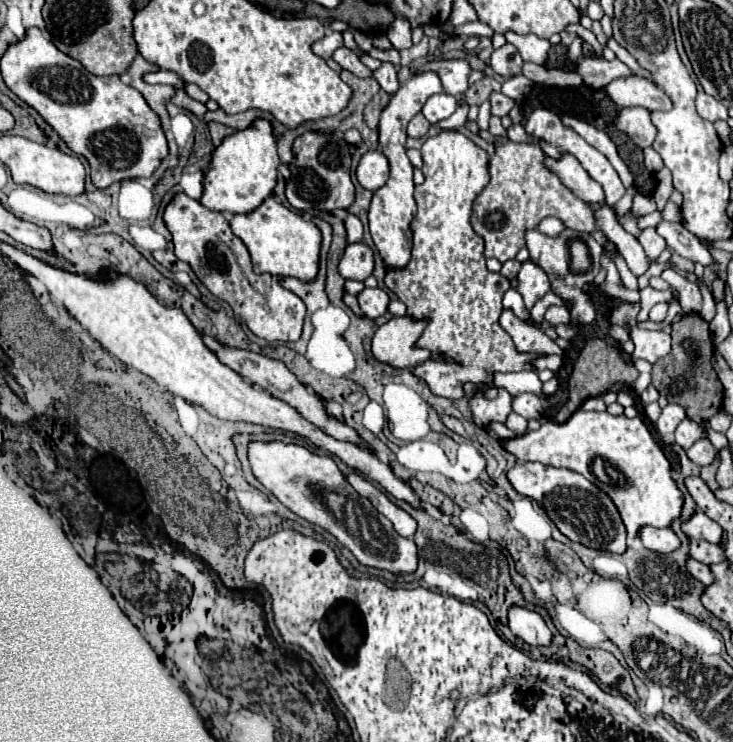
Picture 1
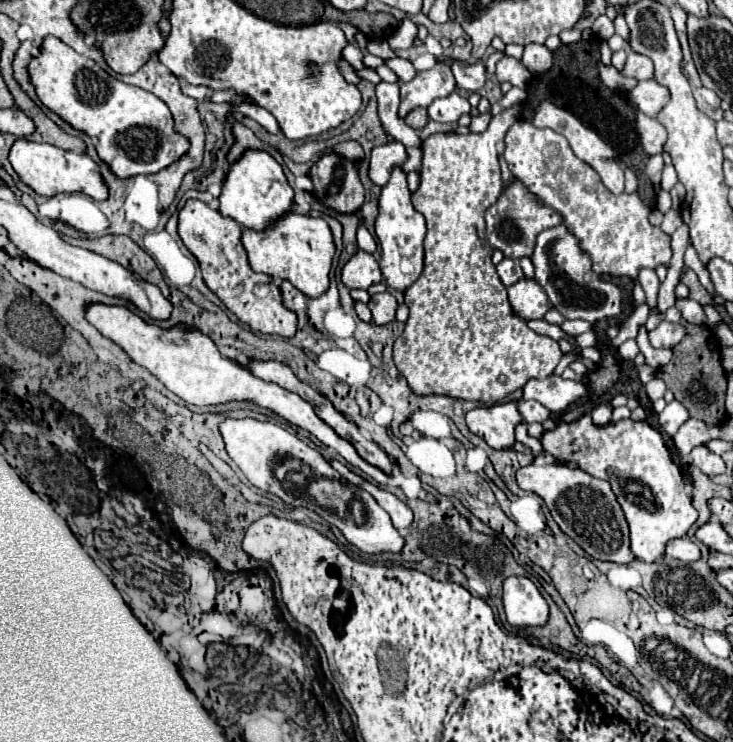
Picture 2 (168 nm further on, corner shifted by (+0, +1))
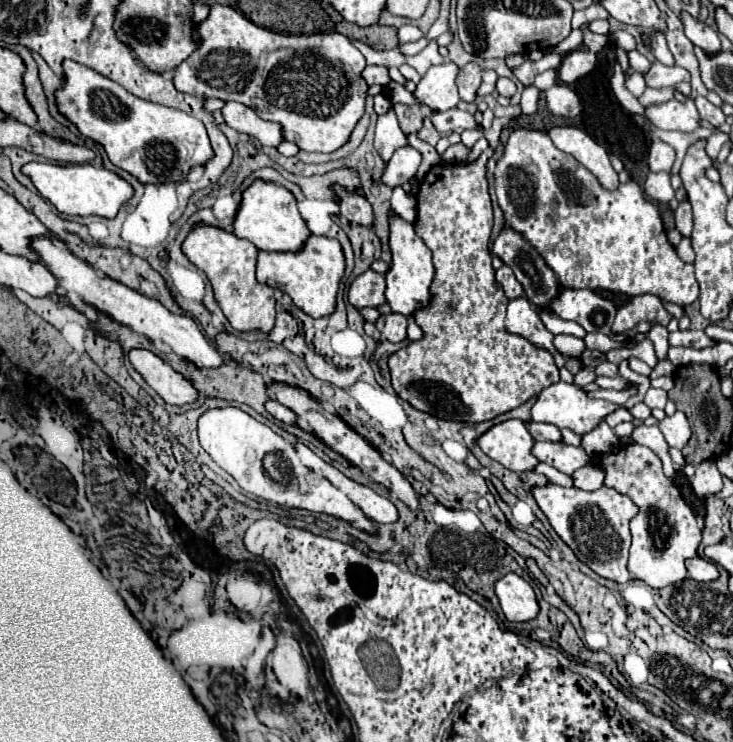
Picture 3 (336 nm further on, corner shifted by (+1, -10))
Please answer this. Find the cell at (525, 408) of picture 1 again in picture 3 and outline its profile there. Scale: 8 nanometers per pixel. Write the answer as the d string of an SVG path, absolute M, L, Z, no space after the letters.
M529 422L527 424L531 436L535 440L549 440L549 442L563 442L561 430L555 428L553 424L537 424L537 422Z

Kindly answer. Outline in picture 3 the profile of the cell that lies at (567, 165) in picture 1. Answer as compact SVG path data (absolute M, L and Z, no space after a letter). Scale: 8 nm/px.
M513 130L505 144L503 156L495 166L495 194L505 218L505 226L519 232L557 274L563 288L609 290L627 296L655 294L661 300L689 306L699 298L699 284L695 280L693 264L683 262L667 240L667 232L659 214L659 206L643 196L635 180L607 190L599 180L581 166L571 154L555 148L547 132Z

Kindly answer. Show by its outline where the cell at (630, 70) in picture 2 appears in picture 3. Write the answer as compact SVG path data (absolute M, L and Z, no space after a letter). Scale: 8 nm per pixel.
M655 62L645 76L645 82L651 88L665 88L665 86L673 86L673 84L689 82L689 80L691 80L689 70L681 66L665 66L661 62Z

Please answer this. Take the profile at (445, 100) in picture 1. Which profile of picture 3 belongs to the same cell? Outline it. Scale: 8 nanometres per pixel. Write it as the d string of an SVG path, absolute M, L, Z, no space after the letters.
M451 108L451 110L439 112L439 114L429 114L429 118L431 118L433 126L435 126L439 132L443 132L443 134L449 134L449 132L461 134L461 132L467 130L467 128L483 130L483 128L475 122L473 114L463 112L463 110L459 110L459 108Z

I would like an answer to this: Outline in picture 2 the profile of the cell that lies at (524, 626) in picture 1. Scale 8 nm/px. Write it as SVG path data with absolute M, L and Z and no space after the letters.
M508 577L504 581L504 611L512 627L548 623L548 603L528 577Z

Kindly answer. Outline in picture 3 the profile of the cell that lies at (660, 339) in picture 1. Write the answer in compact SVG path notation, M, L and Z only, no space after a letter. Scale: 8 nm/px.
M677 330L673 334L669 334L669 344L671 346L689 346L689 348L707 348L707 346L715 346L717 342L711 340L703 330Z

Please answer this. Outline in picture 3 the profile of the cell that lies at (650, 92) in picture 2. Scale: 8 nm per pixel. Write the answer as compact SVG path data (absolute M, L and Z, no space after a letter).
M669 100L659 106L647 106L647 118L661 130L693 132L701 126L701 116L693 100Z

